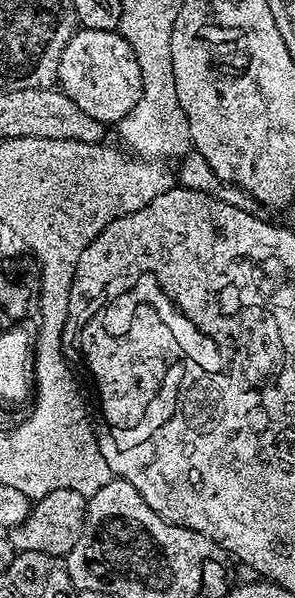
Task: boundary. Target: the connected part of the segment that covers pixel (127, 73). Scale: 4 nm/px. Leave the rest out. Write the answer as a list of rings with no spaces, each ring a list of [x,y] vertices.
[[[76,29],[59,61],[58,89],[81,112],[104,124],[122,123],[143,96],[143,72],[135,59],[135,50],[122,33],[113,30]]]

